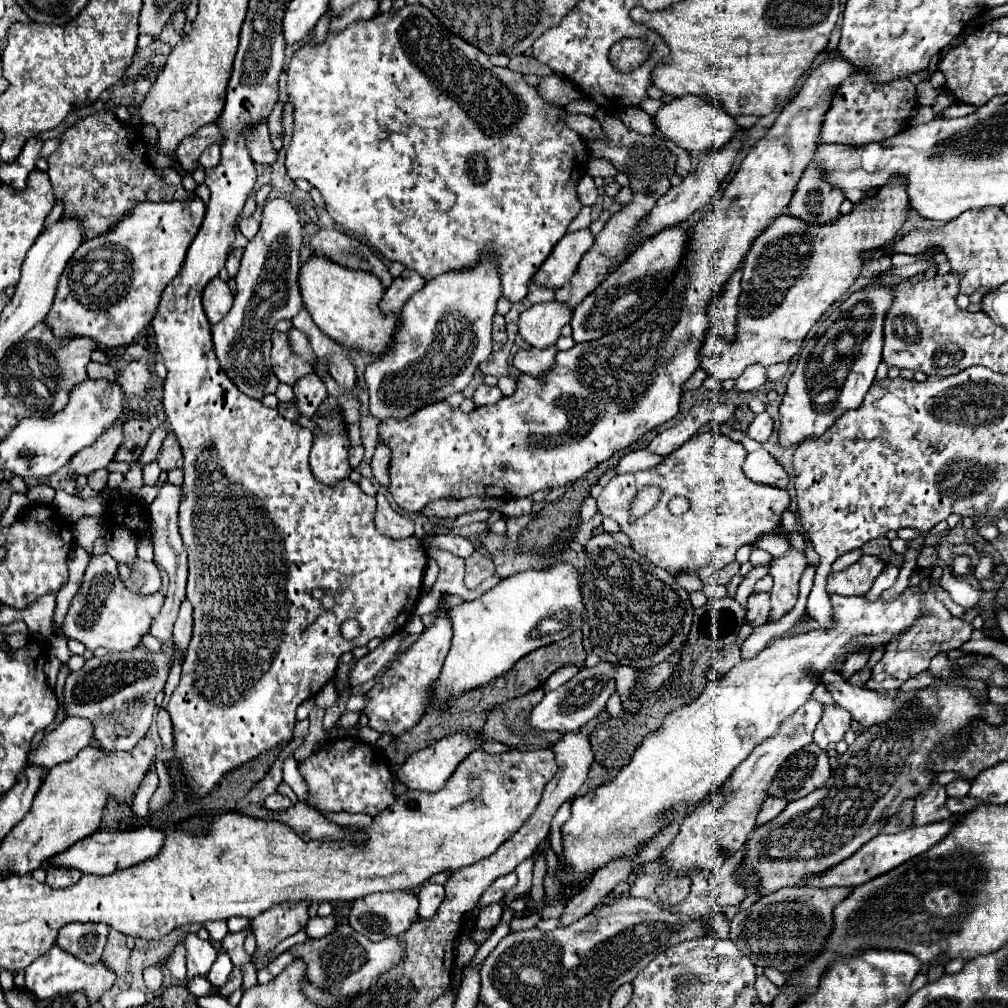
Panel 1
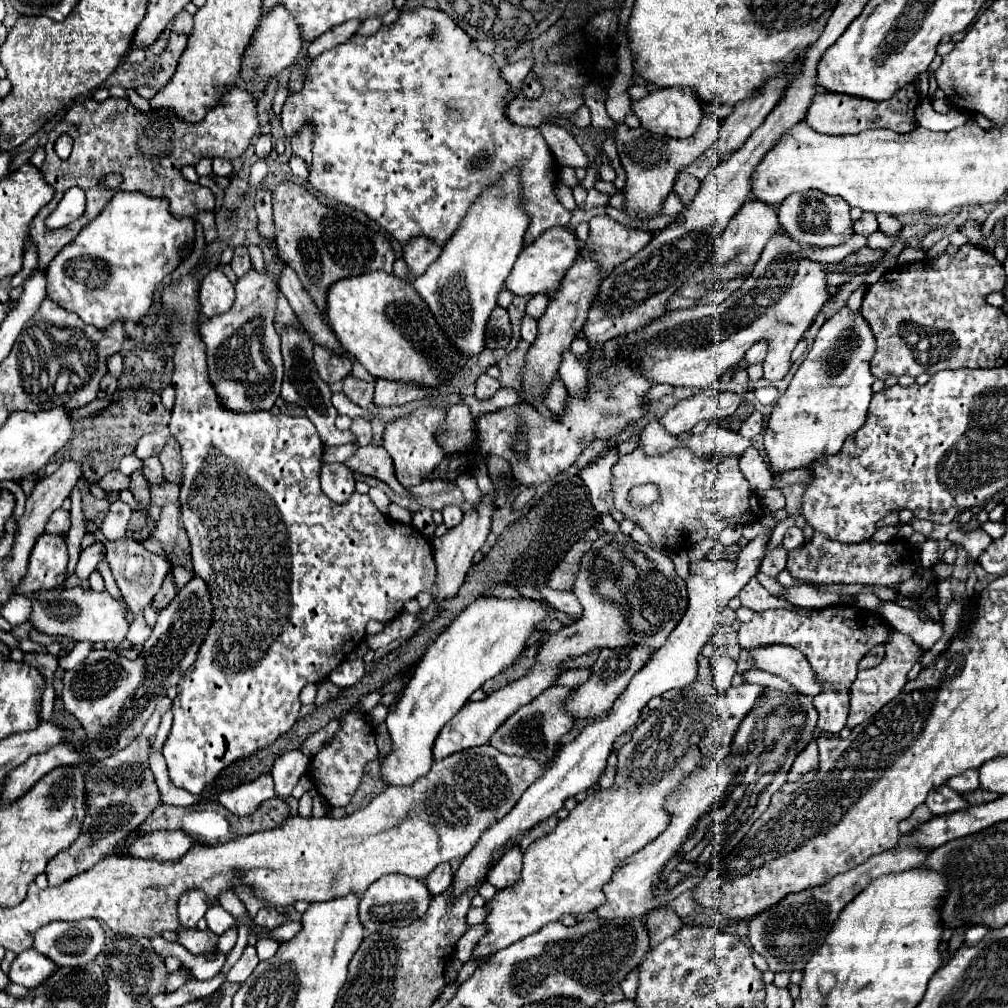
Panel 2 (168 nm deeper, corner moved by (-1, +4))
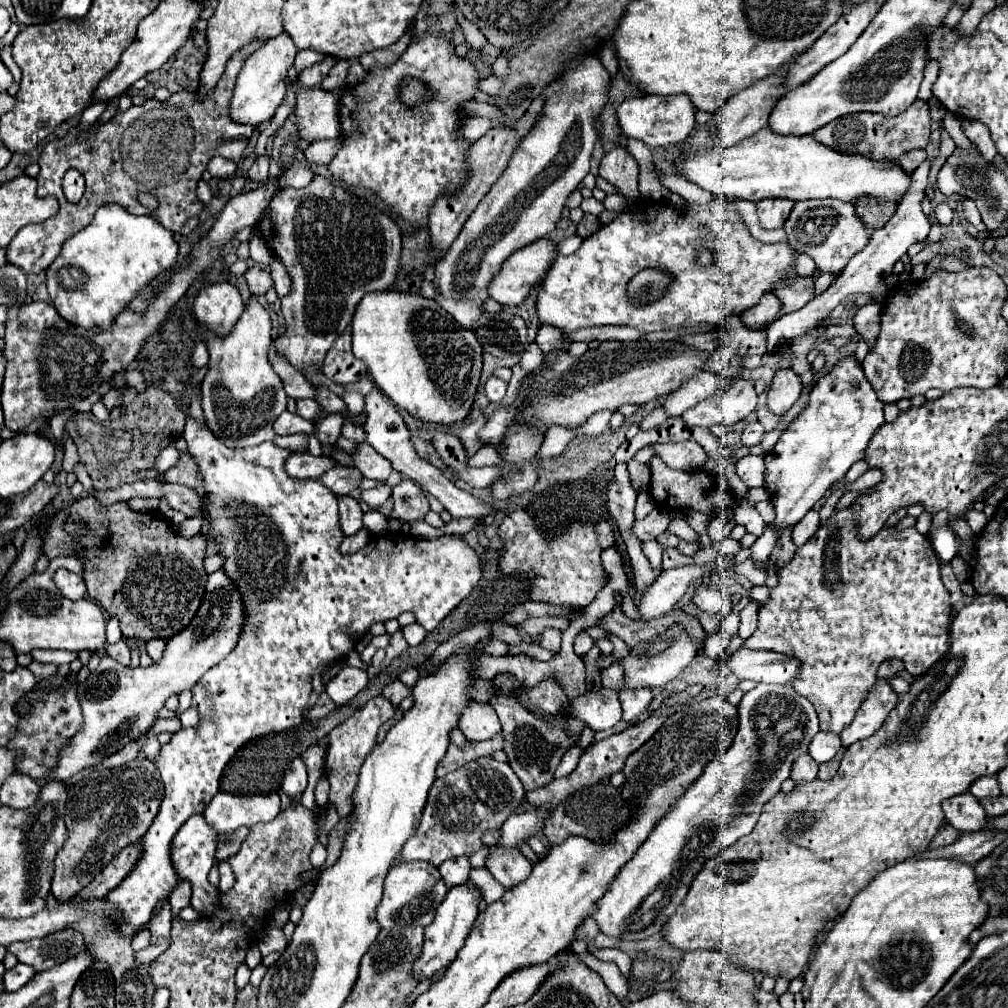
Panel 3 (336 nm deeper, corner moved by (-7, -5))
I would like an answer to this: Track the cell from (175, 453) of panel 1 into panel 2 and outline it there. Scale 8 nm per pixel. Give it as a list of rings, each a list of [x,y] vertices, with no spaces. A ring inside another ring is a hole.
[[[169,438],[169,442],[165,444],[163,452],[159,454],[159,460],[163,464],[163,474],[167,478],[167,482],[181,482],[181,454],[179,454],[179,444],[175,438]]]

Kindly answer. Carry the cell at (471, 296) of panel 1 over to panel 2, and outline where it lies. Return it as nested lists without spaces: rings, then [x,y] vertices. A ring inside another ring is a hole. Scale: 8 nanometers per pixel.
[[[511,168],[477,196],[455,234],[445,242],[441,256],[413,282],[413,288],[435,312],[435,318],[465,358],[485,348],[487,316],[497,306],[497,294],[503,290],[505,278],[523,248],[523,236],[531,218],[521,208],[521,202],[521,174],[519,168]]]

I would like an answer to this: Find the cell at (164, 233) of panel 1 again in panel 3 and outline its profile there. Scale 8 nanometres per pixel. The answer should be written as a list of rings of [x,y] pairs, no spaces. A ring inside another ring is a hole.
[[[109,203],[95,213],[93,221],[81,233],[65,241],[59,257],[47,269],[47,291],[57,313],[65,321],[85,329],[111,329],[113,319],[127,307],[129,301],[135,299],[139,289],[153,281],[161,271],[177,263],[177,253],[179,247],[173,239],[173,233],[169,233],[155,217],[131,215],[129,211],[121,209],[121,205]]]

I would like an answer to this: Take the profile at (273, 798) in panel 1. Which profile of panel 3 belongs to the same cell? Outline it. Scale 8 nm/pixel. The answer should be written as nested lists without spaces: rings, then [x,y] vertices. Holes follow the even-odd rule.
[[[297,757],[297,759],[289,765],[289,769],[285,771],[281,789],[283,789],[285,795],[289,795],[291,799],[295,799],[297,795],[301,795],[301,793],[305,791],[305,787],[307,787],[307,771],[305,771],[303,761]]]

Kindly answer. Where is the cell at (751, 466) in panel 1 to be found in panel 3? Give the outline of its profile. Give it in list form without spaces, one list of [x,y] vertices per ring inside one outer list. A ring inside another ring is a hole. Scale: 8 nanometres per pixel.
[[[761,455],[741,457],[735,469],[747,487],[765,487],[765,463]]]

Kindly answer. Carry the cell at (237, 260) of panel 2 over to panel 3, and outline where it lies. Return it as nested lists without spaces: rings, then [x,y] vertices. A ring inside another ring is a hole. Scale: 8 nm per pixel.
[[[261,265],[249,267],[245,271],[245,279],[247,279],[247,285],[249,285],[249,289],[251,289],[253,295],[265,295],[267,289],[273,285],[269,269],[263,269]]]

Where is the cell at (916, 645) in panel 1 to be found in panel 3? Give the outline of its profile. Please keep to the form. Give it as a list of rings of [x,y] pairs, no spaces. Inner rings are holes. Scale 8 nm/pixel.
[[[893,677],[877,679],[877,685],[869,689],[869,697],[861,703],[861,709],[857,711],[853,723],[839,735],[843,747],[849,747],[865,737],[871,737],[883,725],[885,717],[897,705],[897,693],[891,687],[891,679]]]

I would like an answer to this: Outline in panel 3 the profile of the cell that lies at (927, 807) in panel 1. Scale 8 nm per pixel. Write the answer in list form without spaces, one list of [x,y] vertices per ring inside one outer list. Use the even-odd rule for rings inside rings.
[[[971,793],[955,795],[943,801],[943,813],[945,821],[957,831],[979,831],[987,821],[985,809]]]

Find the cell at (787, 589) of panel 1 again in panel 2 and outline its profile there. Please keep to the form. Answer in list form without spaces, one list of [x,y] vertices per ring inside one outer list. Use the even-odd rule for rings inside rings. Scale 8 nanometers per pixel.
[[[793,526],[793,528],[787,530],[787,534],[783,538],[783,546],[785,546],[787,552],[791,552],[791,550],[799,548],[799,544],[803,544],[803,530],[797,528],[797,526]]]

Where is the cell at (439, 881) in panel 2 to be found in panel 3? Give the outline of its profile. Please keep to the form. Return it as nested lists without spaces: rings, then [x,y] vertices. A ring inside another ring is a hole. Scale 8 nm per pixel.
[[[455,857],[455,859],[447,859],[439,865],[439,873],[441,879],[445,881],[445,885],[449,889],[453,889],[455,885],[461,885],[469,879],[469,857]]]

